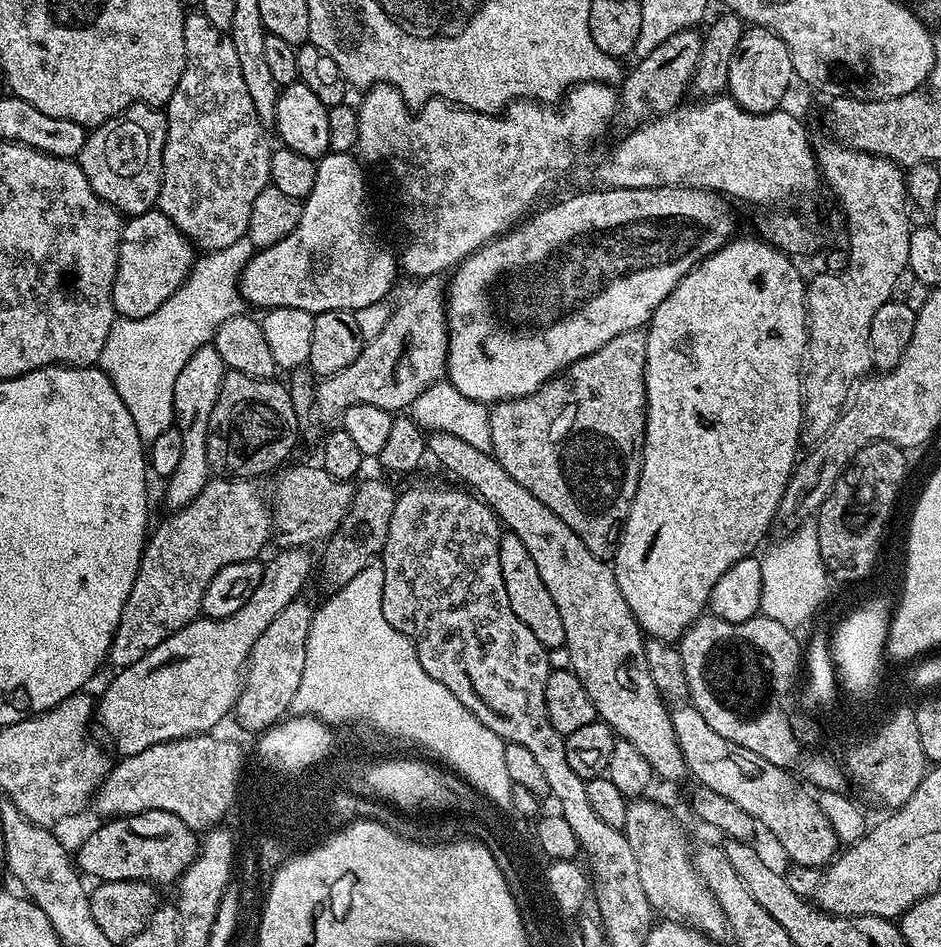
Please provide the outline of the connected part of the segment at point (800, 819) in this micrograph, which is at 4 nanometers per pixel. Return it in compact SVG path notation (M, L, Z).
M684 702L673 707L671 714L682 758L697 785L714 790L714 794L723 794L730 798L730 802L742 806L742 810L753 816L763 831L765 828L772 832L791 863L819 870L832 863L838 852L834 830L830 822L826 822L826 814L822 814L822 806L818 806L816 796L811 791L803 792L801 781L789 769L774 766L774 762L758 758L754 750L746 750L746 746L738 746L738 742L730 742L730 738L722 738L722 734L717 734L691 703Z

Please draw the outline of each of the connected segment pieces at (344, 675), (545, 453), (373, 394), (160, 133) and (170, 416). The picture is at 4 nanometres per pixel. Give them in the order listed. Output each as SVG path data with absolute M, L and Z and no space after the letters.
M373 562L360 573L355 574L354 578L346 582L344 586L335 589L331 593L332 597L321 608L317 607L313 611L310 634L306 642L306 666L302 670L302 682L298 682L298 691L294 693L294 702L290 709L291 715L297 718L317 716L318 719L325 720L328 726L333 726L337 720L368 719L375 721L375 724L381 725L384 729L388 729L388 732L410 736L413 740L422 740L424 744L440 752L444 759L455 764L461 772L464 772L465 776L468 776L467 781L473 793L481 792L480 796L483 799L496 799L500 801L500 804L508 804L508 794L513 783L510 773L506 771L506 750L504 749L506 742L501 736L494 734L494 730L482 726L482 722L478 722L478 718L474 718L474 714L470 714L470 710L466 710L466 706L462 706L462 702L458 702L458 698L454 698L454 694L450 694L450 690L446 690L446 686L442 686L442 682L434 682L434 678L430 678L430 674L426 674L426 670L422 670L422 662L418 662L418 654L414 650L414 646L398 630L394 630L394 626L390 626L390 622L386 622L386 614L382 614L383 585L384 565L380 562Z
M643 331L618 334L606 346L574 362L563 372L547 380L537 392L517 400L500 400L488 408L492 455L518 482L526 486L538 502L550 506L595 556L608 558L620 543L624 519L634 502L640 481L640 458L644 450L644 423L648 421L648 403L644 385L647 335Z
M443 275L425 276L419 281L420 284L404 301L401 302L397 308L393 307L388 313L388 321L386 327L378 333L378 338L367 341L362 350L362 354L358 354L358 358L354 358L354 362L350 362L350 366L346 366L346 370L338 370L338 374L321 379L315 385L316 399L314 401L315 407L320 408L326 415L332 416L335 414L342 414L350 406L355 404L369 404L370 406L378 406L382 410L391 412L393 414L403 413L405 410L411 409L412 404L418 398L418 394L422 394L422 390L426 390L430 385L437 383L445 375L448 366L448 309L446 307L446 280Z
M131 104L125 112L91 129L84 137L78 163L94 194L128 218L153 211L160 199L167 129L167 115L150 104Z
M245 238L217 252L205 252L193 263L188 277L146 318L117 318L106 334L106 346L98 367L114 382L118 398L126 402L141 440L150 442L174 424L174 381L182 374L182 366L190 362L190 354L203 344L213 343L218 326L226 318L241 315L240 275L254 255L251 240Z

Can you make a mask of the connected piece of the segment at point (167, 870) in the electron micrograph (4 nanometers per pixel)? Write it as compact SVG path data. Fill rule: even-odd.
M149 808L144 812L139 812L133 816L116 816L104 822L97 832L92 832L80 844L80 849L74 852L74 863L85 877L93 876L93 881L103 882L105 880L146 880L153 886L161 886L160 884L168 884L171 882L179 881L180 875L186 871L187 868L194 862L198 851L198 836L193 829L186 826L186 822L182 822L182 818L178 818L174 814L170 814L166 810L150 810Z

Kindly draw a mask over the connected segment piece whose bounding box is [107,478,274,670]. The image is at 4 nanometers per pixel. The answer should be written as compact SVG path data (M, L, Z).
M209 479L207 486L185 508L175 509L169 515L172 516L169 520L162 521L157 528L155 525L154 531L147 537L130 598L126 598L122 618L118 618L118 626L110 642L107 663L113 664L113 669L137 664L146 658L146 654L150 654L150 650L154 650L154 646L158 646L158 642L170 638L170 634L197 619L201 615L200 607L206 586L210 586L218 570L234 562L255 560L261 555L259 552L268 544L268 535L273 535L274 525L269 501L256 484L259 483L252 480Z

